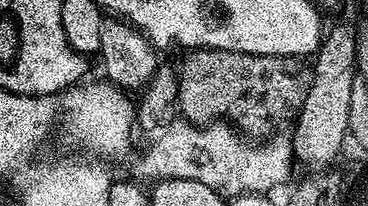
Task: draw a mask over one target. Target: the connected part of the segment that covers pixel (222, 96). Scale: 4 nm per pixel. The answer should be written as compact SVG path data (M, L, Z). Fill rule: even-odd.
M209 47L192 49L185 55L178 63L179 114L197 125L225 119L248 137L271 136L279 123L291 120L312 84L311 66L295 55L251 55Z

